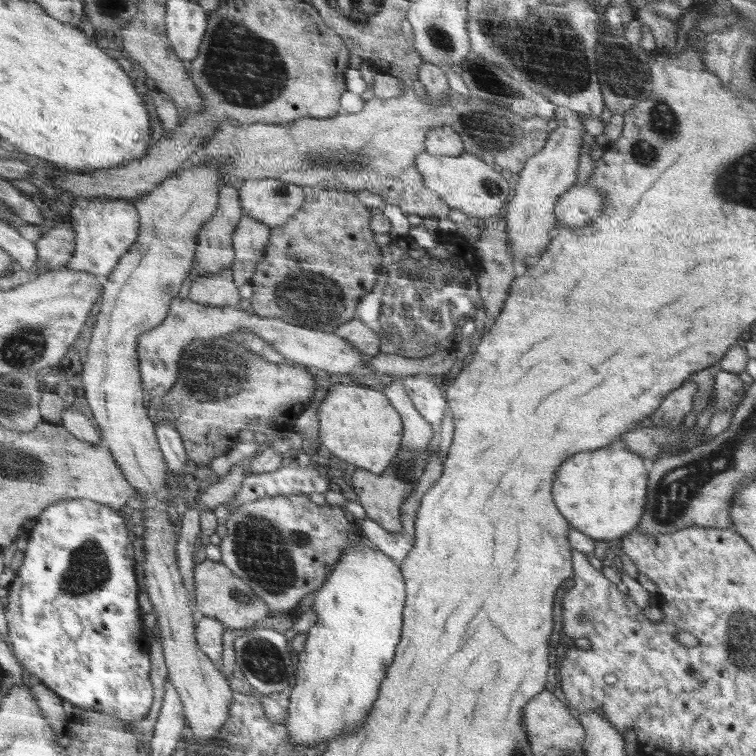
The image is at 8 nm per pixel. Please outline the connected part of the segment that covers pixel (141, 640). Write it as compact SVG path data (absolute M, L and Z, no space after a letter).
M68 499L48 507L43 516L36 520L35 528L29 536L28 552L20 572L4 591L9 597L7 617L11 627L10 644L15 655L28 672L38 676L44 685L55 691L63 700L68 700L82 709L94 709L98 712L116 716L125 721L140 721L151 714L155 703L155 684L151 674L153 667L151 643L144 631L144 614L140 610L140 582L136 574L136 552L130 540L128 517L110 504L102 504L90 499Z

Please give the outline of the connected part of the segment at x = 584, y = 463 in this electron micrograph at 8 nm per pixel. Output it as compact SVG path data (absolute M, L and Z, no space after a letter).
M612 447L572 456L572 460L560 468L560 480L556 480L556 504L560 504L560 512L572 520L572 529L604 541L621 538L639 525L650 488L644 458L632 450L612 450Z

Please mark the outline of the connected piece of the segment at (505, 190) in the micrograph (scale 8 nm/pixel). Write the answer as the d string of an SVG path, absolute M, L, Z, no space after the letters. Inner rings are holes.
M424 151L415 163L426 188L433 190L451 209L461 210L479 221L494 218L494 214L498 214L504 202L512 196L508 182L494 172L487 161L473 154L464 152L458 156L432 156Z

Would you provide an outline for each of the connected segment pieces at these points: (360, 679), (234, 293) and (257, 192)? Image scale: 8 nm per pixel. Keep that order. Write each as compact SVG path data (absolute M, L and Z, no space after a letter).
M362 536L357 538L349 548L345 550L345 554L340 557L336 566L331 570L331 574L314 593L314 605L312 610L317 616L316 624L313 624L307 630L307 641L304 650L295 657L295 678L296 684L289 688L289 715L283 724L291 730L291 735L287 738L289 744L293 746L316 746L321 742L327 743L336 738L350 733L352 728L361 726L368 716L369 711L375 704L375 700L379 698L379 688L382 686L383 680L386 678L388 667L394 663L398 644L402 642L403 630L403 608L406 606L406 578L403 576L401 566L397 565L389 556L386 556L382 551L371 546Z
M228 267L219 273L203 272L192 284L189 297L210 306L227 307L240 302L238 288L232 282L232 269Z
M280 179L243 180L240 200L246 216L266 226L280 227L302 210L308 190Z

